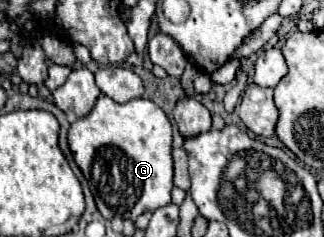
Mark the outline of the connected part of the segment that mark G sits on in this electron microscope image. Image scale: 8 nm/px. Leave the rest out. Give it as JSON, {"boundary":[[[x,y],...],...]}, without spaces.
{"boundary":[[[101,94],[85,118],[79,118],[69,128],[69,148],[77,166],[83,170],[89,188],[95,196],[97,208],[103,218],[123,216],[135,220],[145,210],[155,210],[171,202],[173,188],[172,127],[165,112],[151,100],[137,98],[127,104],[117,104],[109,96]]]}

